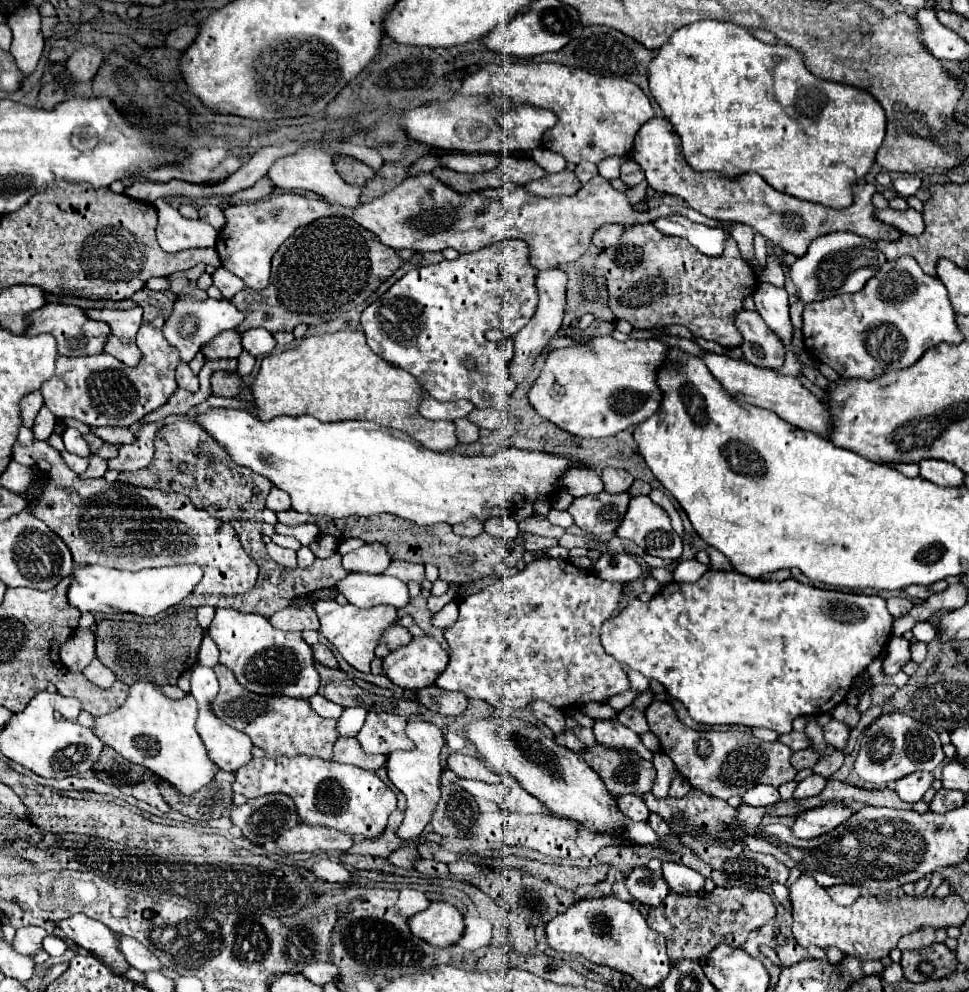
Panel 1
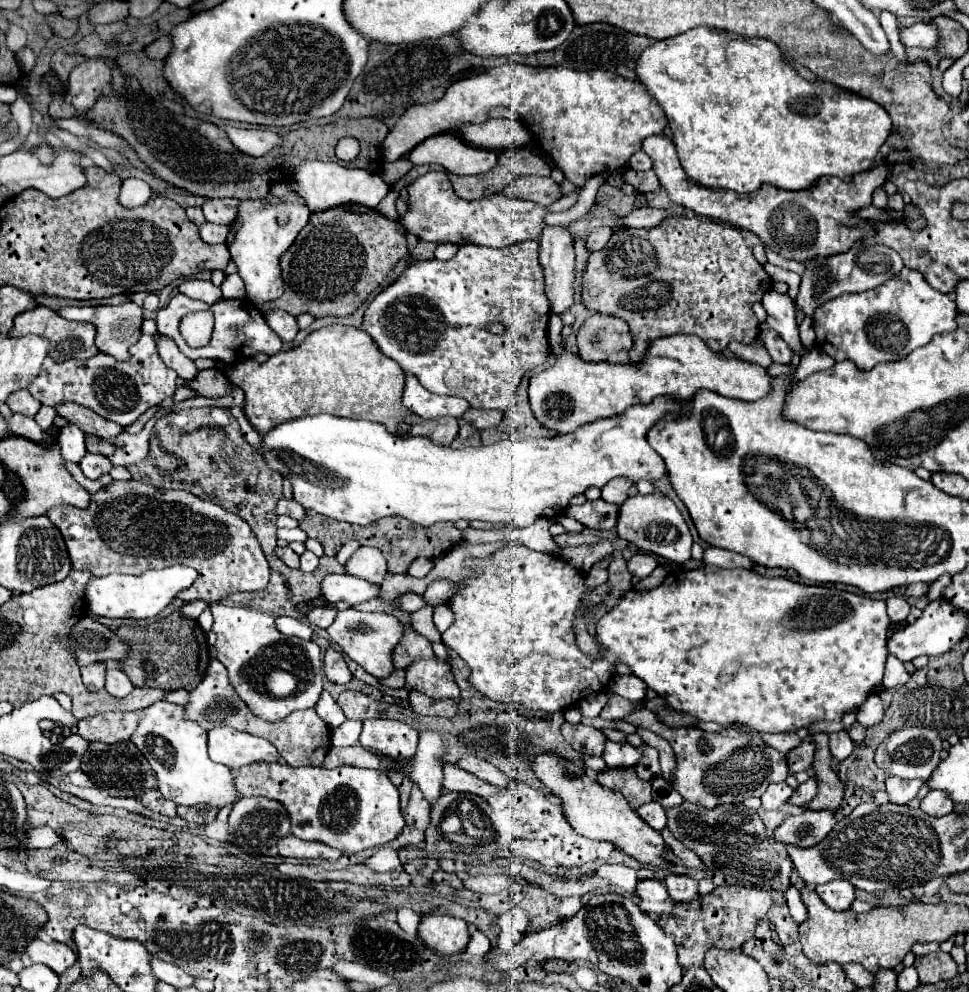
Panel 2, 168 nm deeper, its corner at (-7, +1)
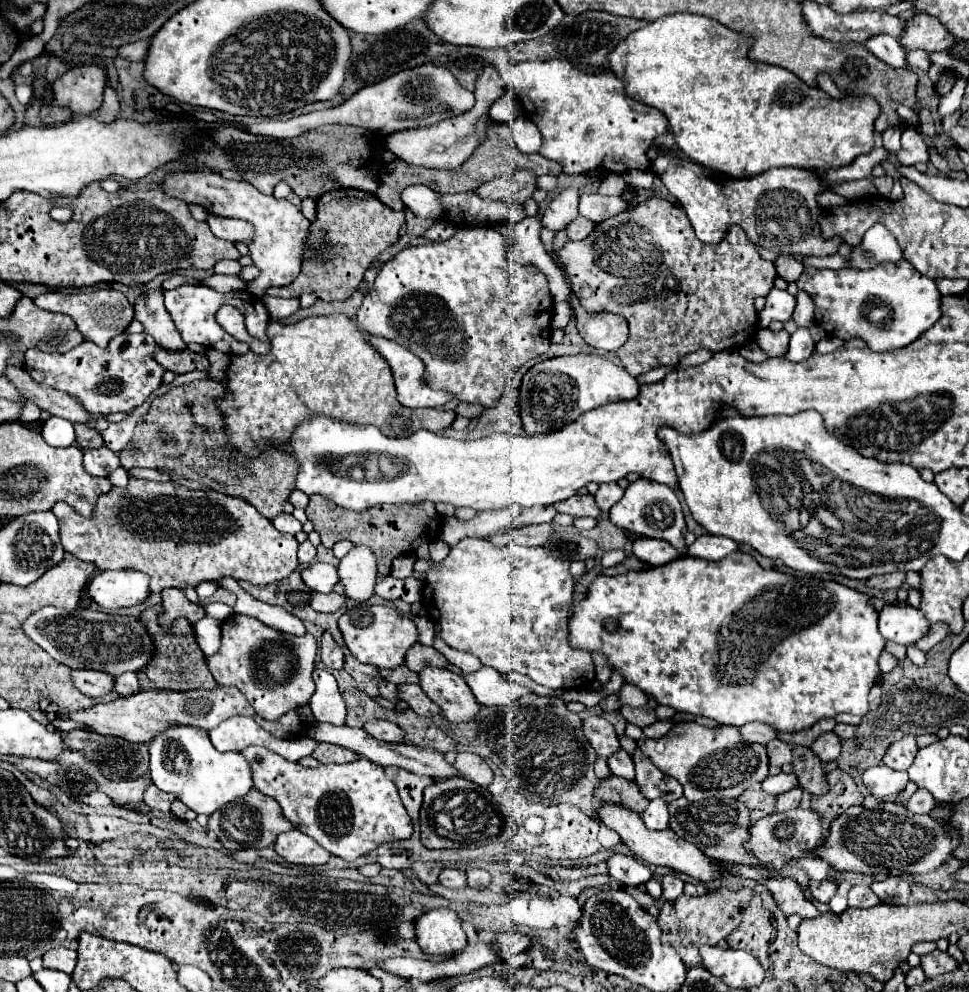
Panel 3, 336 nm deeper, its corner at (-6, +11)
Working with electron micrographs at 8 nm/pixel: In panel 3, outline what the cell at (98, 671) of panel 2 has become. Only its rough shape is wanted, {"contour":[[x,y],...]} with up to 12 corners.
{"contour":[[79,669],[71,673],[73,685],[97,699],[115,691],[107,673]]}

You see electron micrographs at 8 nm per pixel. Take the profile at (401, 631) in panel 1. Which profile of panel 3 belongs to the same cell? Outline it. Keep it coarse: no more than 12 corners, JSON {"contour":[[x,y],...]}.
{"contour":[[417,643],[409,649],[405,665],[421,673],[425,667],[449,669],[435,647]]}

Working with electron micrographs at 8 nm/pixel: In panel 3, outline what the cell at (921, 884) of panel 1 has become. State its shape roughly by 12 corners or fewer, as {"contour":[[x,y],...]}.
{"contour":[[901,877],[875,881],[871,891],[887,905],[909,905],[911,885]]}

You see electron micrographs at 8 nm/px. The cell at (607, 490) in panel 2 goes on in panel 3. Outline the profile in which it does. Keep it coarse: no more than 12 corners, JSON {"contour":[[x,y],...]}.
{"contour":[[603,483],[595,493],[601,513],[623,497],[617,483]]}

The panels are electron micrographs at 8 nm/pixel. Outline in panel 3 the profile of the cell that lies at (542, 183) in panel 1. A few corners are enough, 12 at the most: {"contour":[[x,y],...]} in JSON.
{"contour":[[523,169],[481,185],[483,199],[525,203],[535,175]]}

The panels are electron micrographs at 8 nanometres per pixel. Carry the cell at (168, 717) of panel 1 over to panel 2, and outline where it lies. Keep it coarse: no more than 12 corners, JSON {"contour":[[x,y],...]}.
{"contour":[[182,705],[142,709],[130,741],[176,805],[236,801]]}

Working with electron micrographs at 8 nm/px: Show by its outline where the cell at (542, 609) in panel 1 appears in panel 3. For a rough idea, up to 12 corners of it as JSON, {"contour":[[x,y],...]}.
{"contour":[[461,539],[421,603],[449,647],[547,689],[595,681],[567,641],[569,561]]}

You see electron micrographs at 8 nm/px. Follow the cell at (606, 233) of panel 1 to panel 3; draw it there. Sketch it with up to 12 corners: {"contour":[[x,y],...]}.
{"contour":[[575,217],[565,233],[571,241],[581,241],[593,231],[595,223]]}

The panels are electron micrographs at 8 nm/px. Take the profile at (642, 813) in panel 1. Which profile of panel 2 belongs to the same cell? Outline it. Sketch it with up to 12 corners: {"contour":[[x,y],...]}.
{"contour":[[646,803],[636,813],[656,831],[666,827],[664,807]]}

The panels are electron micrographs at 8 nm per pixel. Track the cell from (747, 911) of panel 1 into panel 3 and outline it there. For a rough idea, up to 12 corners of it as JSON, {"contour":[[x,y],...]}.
{"contour":[[715,891],[663,903],[663,943],[687,967],[741,923],[755,893]]}

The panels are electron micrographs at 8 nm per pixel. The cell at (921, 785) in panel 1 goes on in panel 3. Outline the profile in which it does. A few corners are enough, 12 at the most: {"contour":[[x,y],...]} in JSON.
{"contour":[[885,765],[863,773],[871,795],[889,797],[903,791],[907,771]]}

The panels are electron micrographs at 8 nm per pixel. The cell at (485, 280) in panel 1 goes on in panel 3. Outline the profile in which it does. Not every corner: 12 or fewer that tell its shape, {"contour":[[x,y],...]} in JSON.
{"contour":[[459,229],[379,269],[357,325],[495,407],[549,349],[545,275]]}

